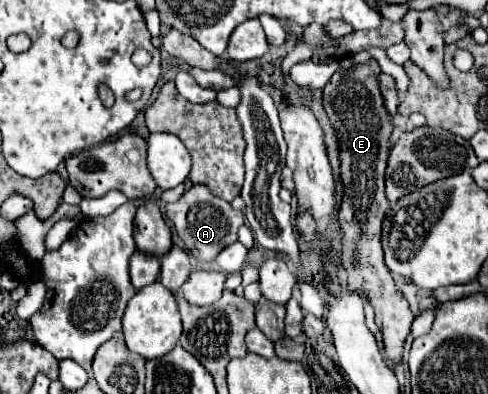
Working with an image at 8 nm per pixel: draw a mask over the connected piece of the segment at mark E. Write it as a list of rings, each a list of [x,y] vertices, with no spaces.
[[[375,59],[351,69],[333,73],[323,87],[323,107],[337,133],[339,159],[341,159],[341,183],[343,197],[337,213],[341,225],[341,267],[347,277],[347,291],[365,297],[373,311],[375,323],[381,327],[385,353],[391,361],[399,361],[403,355],[403,343],[409,335],[413,313],[401,289],[395,285],[389,269],[383,261],[381,249],[381,223],[389,209],[385,197],[385,167],[389,159],[389,137],[393,133],[393,117],[385,109],[381,89],[377,85],[381,67]]]

